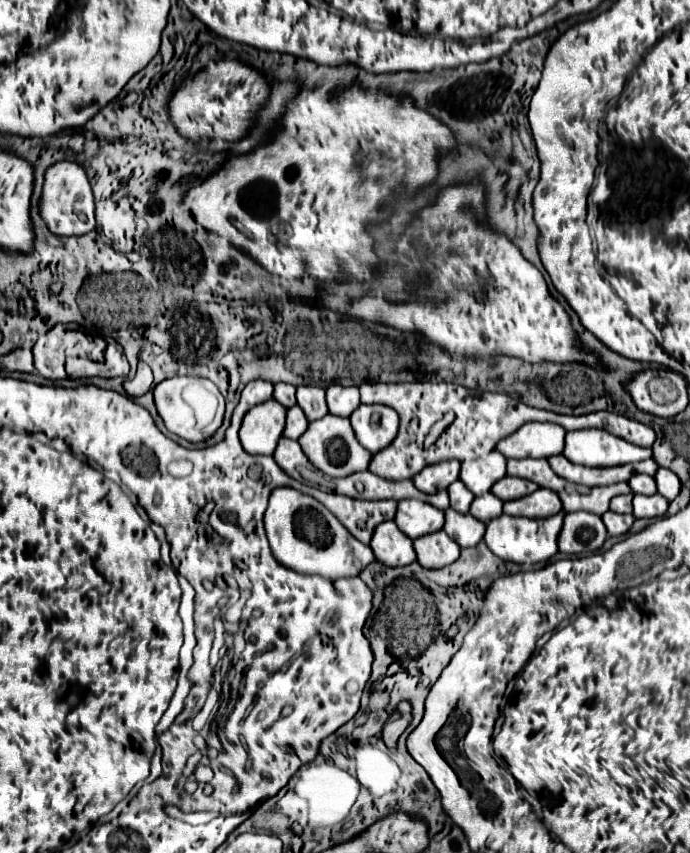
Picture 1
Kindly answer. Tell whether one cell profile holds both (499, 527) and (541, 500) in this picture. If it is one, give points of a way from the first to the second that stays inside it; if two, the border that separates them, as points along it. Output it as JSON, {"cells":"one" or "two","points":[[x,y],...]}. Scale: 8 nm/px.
{"cells":"two","points":[[503,514],[508,514],[512,517],[523,517],[526,519],[549,519],[551,516],[556,516],[559,512],[562,511]]}

